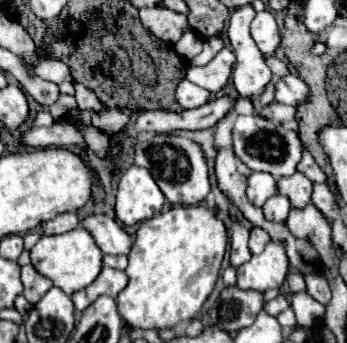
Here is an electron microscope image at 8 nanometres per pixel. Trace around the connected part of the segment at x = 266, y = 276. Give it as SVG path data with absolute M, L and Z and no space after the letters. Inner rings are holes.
M269 242L265 250L251 256L249 262L237 268L237 286L243 290L265 292L269 288L279 288L289 272L289 260L283 244Z

